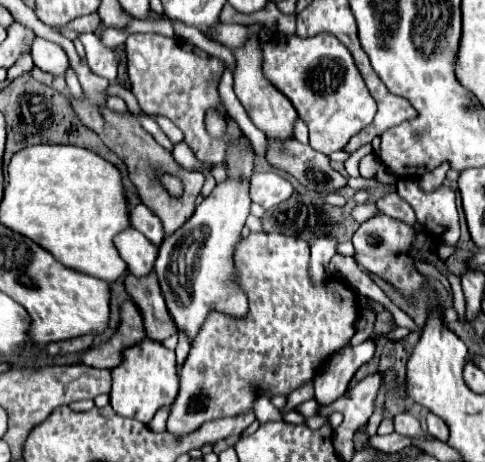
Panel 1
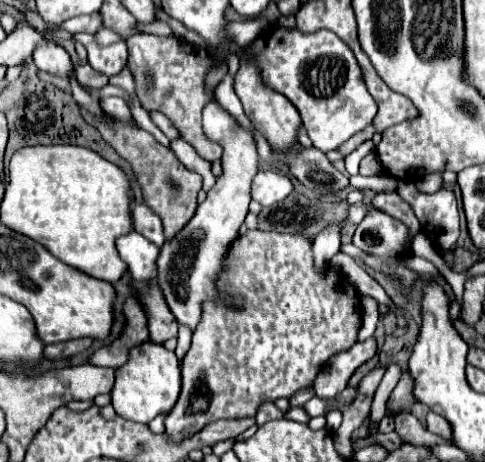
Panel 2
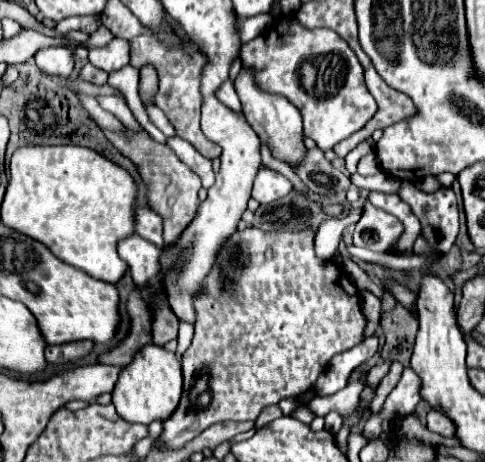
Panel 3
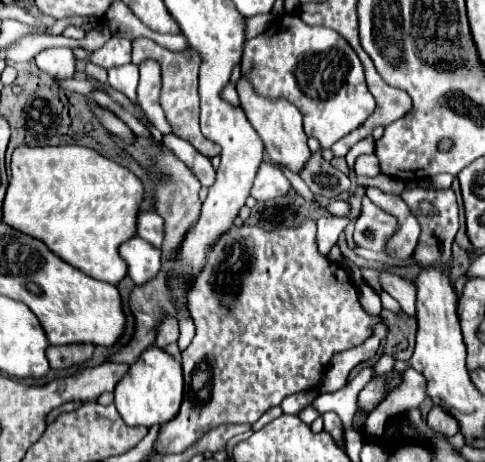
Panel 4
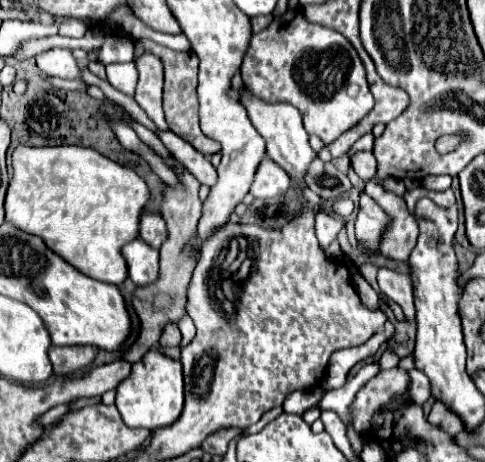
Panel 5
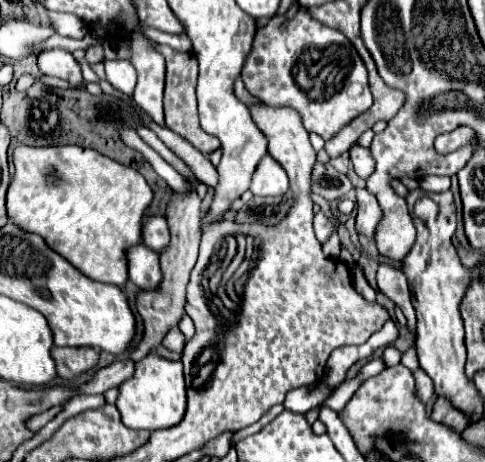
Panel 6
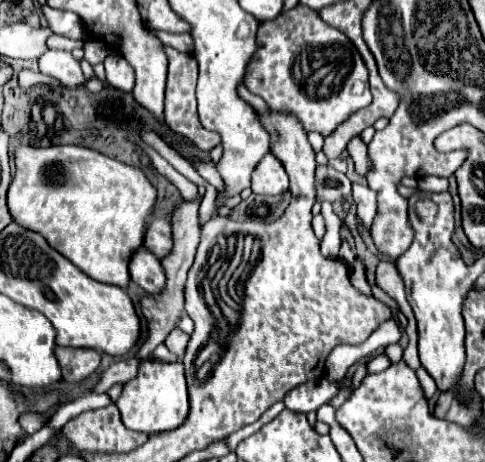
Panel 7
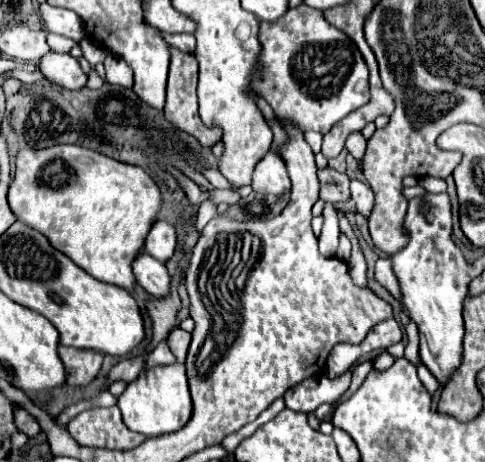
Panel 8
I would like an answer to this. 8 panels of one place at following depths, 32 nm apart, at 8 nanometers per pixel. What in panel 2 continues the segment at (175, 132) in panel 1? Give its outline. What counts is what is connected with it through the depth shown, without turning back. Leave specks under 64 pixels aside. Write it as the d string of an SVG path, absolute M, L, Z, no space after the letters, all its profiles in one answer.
M152 112L150 118L154 120L154 124L156 124L156 126L158 126L170 140L178 140L178 138L180 138L180 132L174 128L174 124L172 124L164 114L160 114L160 112Z

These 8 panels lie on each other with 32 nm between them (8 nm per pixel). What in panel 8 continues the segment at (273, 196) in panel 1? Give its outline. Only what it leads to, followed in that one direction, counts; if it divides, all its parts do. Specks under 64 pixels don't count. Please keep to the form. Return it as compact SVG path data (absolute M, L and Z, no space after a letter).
M268 152L260 164L256 164L252 174L252 190L260 194L284 194L290 192L290 178L284 170L284 160L274 152Z

